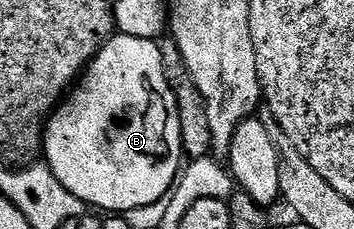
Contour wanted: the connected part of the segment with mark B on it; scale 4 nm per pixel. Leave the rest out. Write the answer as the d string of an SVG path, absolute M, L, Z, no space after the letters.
M115 33L110 36L106 44L98 50L98 55L95 57L94 62L86 68L80 82L69 92L68 98L59 103L55 107L53 115L47 119L44 128L44 163L49 167L51 173L55 175L56 180L60 181L61 185L64 185L68 193L74 194L79 201L89 205L91 208L99 207L99 209L94 208L99 212L130 213L126 211L138 211L141 207L152 206L153 203L159 202L158 204L161 204L169 196L180 174L184 156L182 154L182 142L180 141L180 117L178 116L176 97L172 93L166 70L162 64L160 46L155 40L142 40L140 37L126 36L121 33Z

